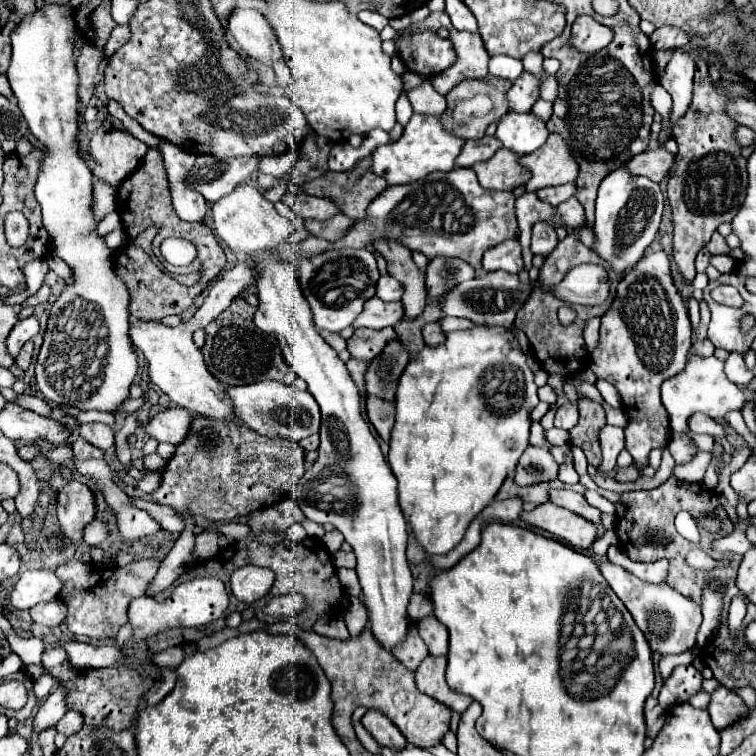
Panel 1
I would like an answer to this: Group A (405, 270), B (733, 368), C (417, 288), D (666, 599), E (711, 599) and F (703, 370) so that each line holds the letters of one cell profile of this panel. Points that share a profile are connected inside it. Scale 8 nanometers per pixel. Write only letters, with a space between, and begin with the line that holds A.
A C
B
D
E
F

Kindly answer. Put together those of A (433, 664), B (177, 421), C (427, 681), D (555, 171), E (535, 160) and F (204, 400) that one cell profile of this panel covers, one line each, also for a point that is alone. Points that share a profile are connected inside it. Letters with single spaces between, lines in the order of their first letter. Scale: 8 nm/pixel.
A C
B
D E
F

